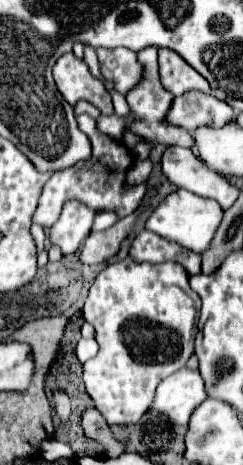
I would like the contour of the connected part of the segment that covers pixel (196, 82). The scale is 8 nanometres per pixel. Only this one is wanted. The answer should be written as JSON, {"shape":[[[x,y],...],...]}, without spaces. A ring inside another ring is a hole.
{"shape":[[[158,50],[158,66],[160,66],[160,82],[174,96],[182,96],[190,90],[198,90],[208,94],[210,84],[204,76],[200,76],[186,60],[182,60],[172,50]]]}

